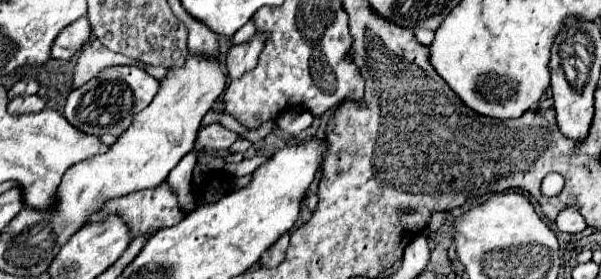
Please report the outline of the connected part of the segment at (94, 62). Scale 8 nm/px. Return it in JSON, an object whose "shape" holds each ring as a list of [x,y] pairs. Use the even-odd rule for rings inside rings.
{"shape":[[[93,40],[91,44],[85,46],[85,50],[77,58],[77,66],[73,70],[73,80],[67,86],[67,90],[75,90],[89,82],[101,68],[107,66],[119,66],[119,64],[137,64],[137,60],[129,60],[127,56],[109,52],[99,40]]]}

